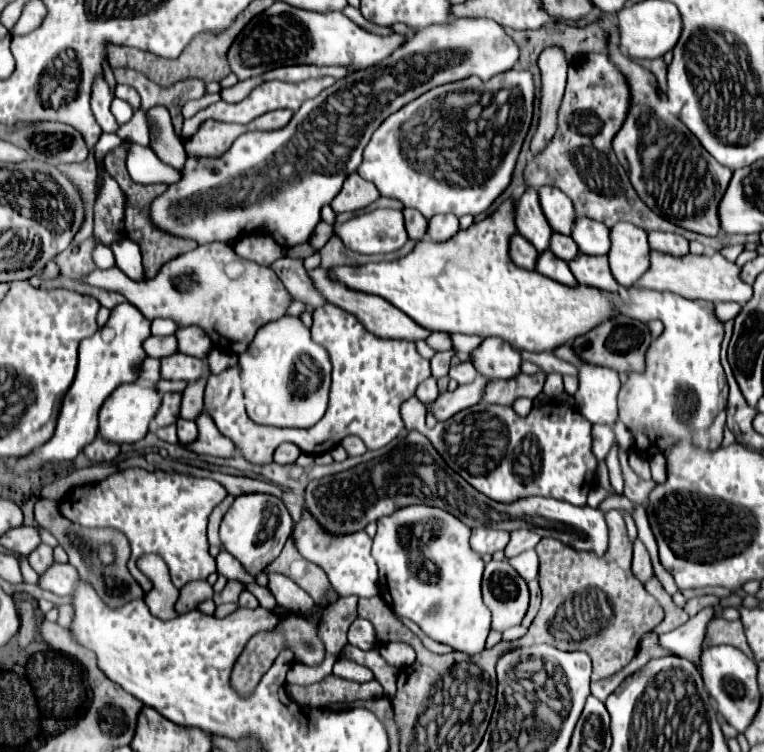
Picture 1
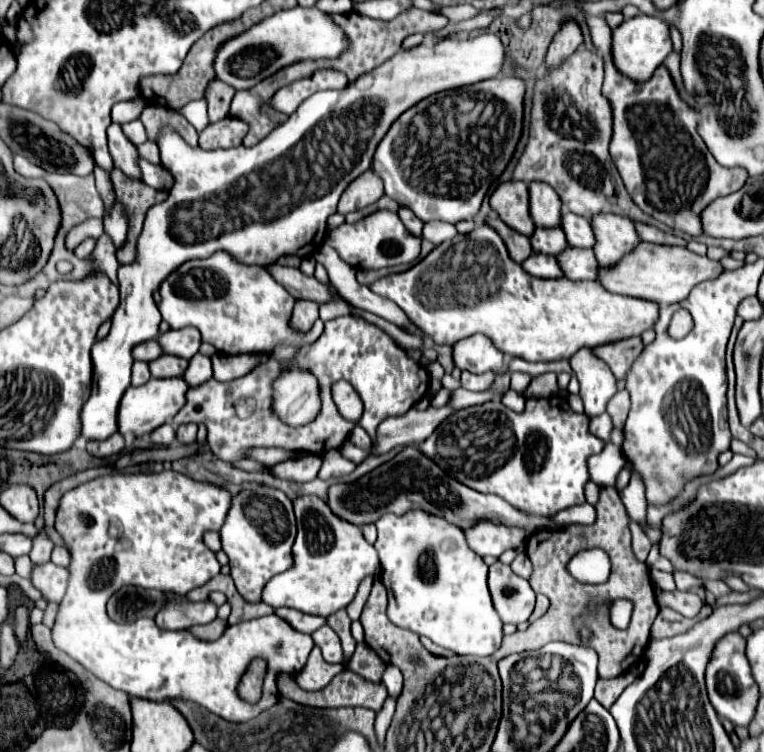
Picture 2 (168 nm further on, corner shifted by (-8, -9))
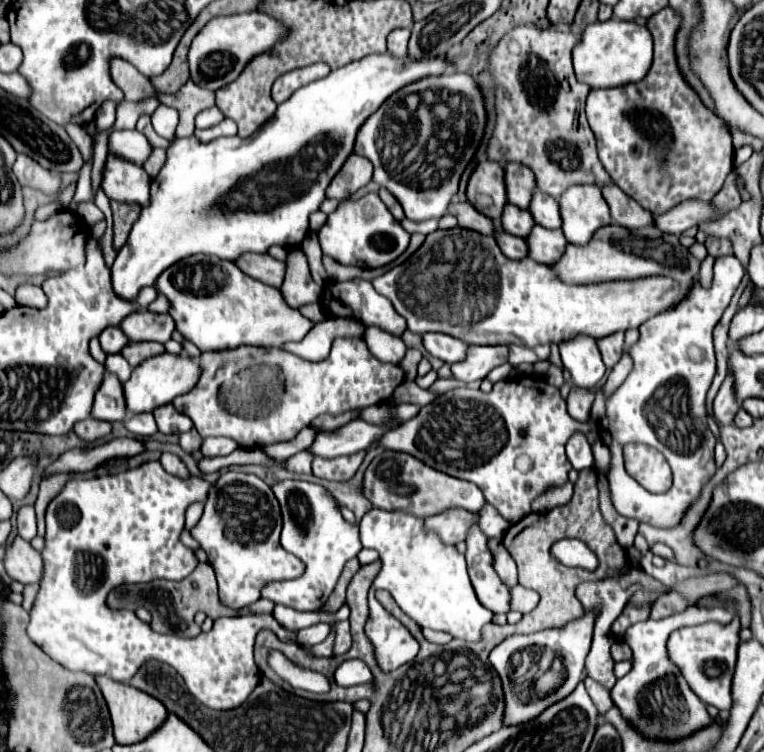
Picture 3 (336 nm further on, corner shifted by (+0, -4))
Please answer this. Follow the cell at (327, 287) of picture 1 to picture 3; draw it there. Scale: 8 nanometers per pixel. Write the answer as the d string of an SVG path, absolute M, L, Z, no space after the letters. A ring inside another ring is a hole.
M242 254L242 258L236 258L236 266L248 276L262 280L264 284L274 288L282 286L284 262L278 262L268 254Z

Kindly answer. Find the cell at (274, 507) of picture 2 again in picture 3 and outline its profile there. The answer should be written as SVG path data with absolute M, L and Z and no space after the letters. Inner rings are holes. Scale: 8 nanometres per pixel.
M226 472L210 486L204 514L190 534L208 554L208 562L218 580L218 596L224 606L234 610L246 608L260 600L260 592L268 582L298 578L304 572L304 562L280 546L280 528L278 500L270 486L258 476Z

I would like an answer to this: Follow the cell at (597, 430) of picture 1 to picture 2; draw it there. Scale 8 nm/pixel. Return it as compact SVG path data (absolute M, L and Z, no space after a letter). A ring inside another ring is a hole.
M604 413L604 415L600 415L600 417L592 417L592 419L590 419L590 433L596 435L598 439L602 439L604 443L610 443L610 433L612 433L610 415Z

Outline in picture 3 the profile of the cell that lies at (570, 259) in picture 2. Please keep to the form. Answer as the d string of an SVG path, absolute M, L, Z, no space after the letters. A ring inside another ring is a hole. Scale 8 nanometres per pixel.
M534 226L526 244L530 246L530 258L532 260L550 266L564 252L566 238L564 238L562 230L546 230L542 226Z

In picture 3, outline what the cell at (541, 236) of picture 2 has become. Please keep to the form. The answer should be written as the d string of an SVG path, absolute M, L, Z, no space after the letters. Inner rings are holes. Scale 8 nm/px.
M510 202L506 204L506 210L502 210L502 228L508 234L526 238L530 234L532 226L534 226L534 220L528 214L528 210L518 210L518 206L514 206Z

